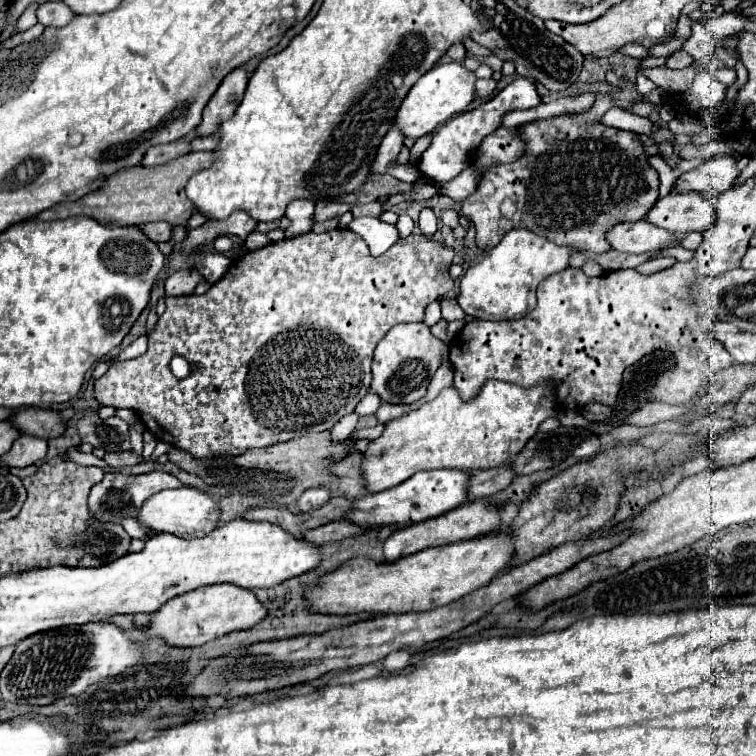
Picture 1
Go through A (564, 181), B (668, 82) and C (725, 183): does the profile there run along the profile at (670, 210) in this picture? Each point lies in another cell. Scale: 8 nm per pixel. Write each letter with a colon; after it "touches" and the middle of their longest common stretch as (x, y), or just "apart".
A: touches (651, 207)
B: apart
C: touches (686, 192)

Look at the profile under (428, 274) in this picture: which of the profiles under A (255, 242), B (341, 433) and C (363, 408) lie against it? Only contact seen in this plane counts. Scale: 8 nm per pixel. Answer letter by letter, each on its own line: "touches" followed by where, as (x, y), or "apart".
A: touches (260, 247)
B: touches (340, 419)
C: touches (361, 399)

